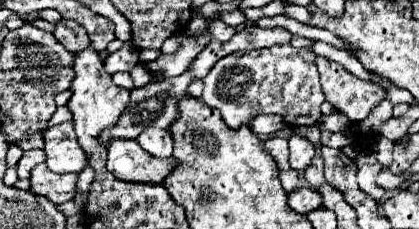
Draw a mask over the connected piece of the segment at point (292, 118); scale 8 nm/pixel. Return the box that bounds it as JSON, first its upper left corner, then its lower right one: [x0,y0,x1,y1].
[202,44,326,130]

